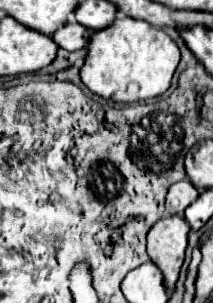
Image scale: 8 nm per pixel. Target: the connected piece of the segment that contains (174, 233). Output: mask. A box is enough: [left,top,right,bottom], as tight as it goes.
[147,217,189,287]

